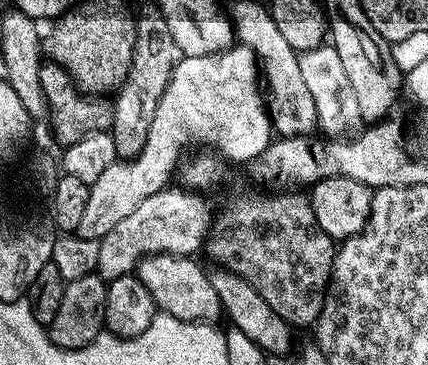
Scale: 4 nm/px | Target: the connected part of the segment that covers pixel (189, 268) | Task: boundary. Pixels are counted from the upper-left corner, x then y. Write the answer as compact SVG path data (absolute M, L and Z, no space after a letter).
M160 252L154 256L145 256L138 262L135 274L151 290L151 298L161 312L171 314L180 320L196 320L214 323L222 315L221 302L215 288L209 281L209 272L196 264L196 259L188 256L172 256Z

